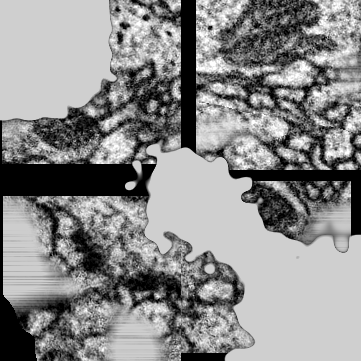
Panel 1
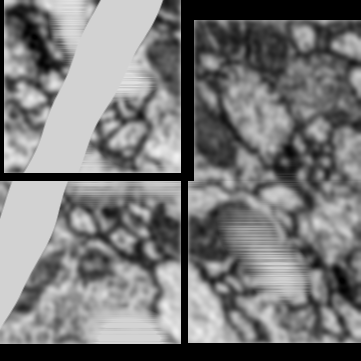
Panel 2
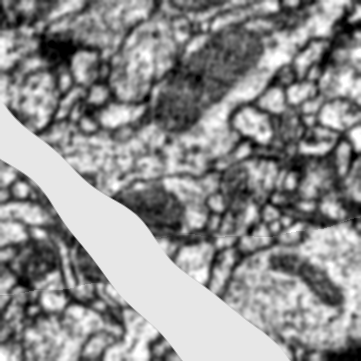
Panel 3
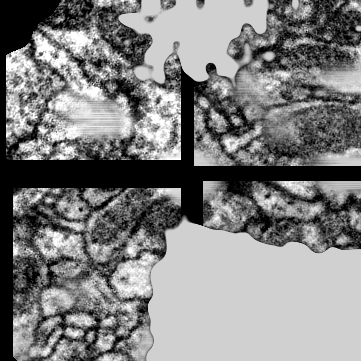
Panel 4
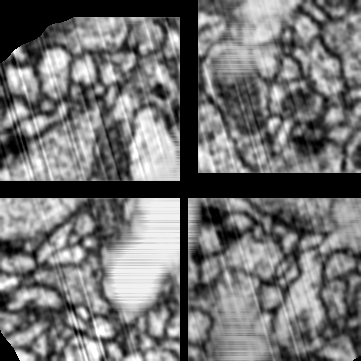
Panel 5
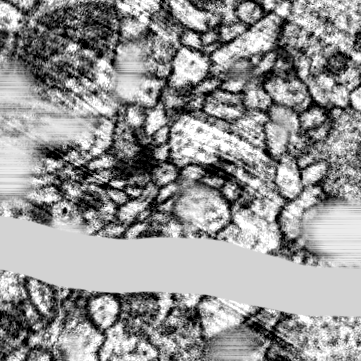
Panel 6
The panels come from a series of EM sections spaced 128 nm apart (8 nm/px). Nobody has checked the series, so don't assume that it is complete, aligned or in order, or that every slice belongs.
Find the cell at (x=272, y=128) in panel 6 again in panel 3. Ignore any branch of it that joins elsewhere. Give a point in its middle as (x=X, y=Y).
(x=217, y=204)

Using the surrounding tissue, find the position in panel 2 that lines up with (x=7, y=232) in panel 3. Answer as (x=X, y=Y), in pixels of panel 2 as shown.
(x=338, y=230)

